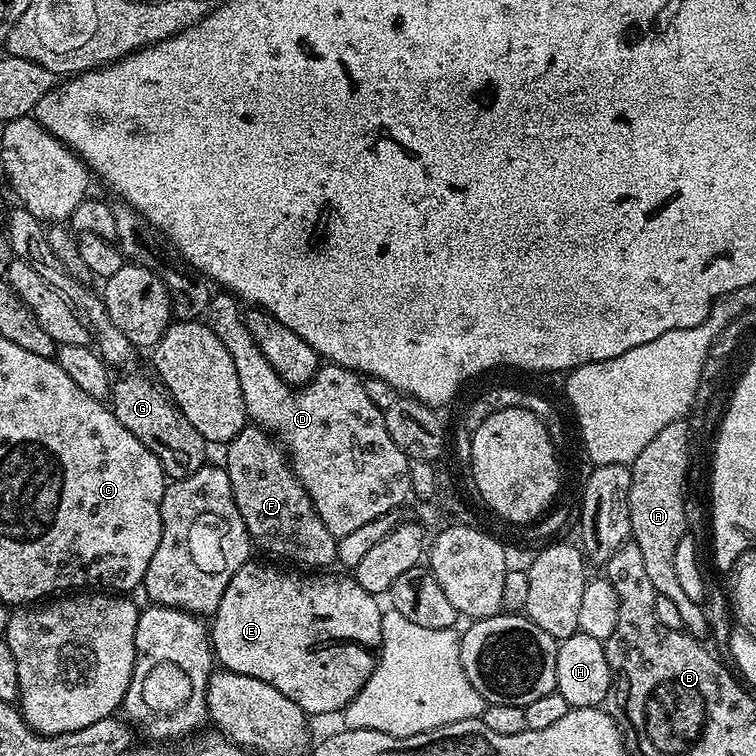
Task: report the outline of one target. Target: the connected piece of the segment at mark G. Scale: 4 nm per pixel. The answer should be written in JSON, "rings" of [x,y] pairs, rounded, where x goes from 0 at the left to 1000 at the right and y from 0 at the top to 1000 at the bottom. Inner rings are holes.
{"rings":[[[175,491],[155,496],[159,499],[155,503],[152,499],[146,513],[146,538],[156,558],[161,558],[161,563],[167,563],[167,569],[172,569],[172,574],[177,574],[177,579],[183,579],[188,590],[193,590],[193,595],[198,595],[198,601],[209,606],[224,636],[239,635],[257,627],[270,618],[270,602],[278,597],[276,589],[267,579],[267,574],[262,574],[257,563],[251,563],[246,548],[241,548],[228,533],[228,525],[210,501]]]}

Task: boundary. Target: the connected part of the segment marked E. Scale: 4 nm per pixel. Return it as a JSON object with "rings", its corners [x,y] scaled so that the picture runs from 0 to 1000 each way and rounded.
{"rings":[[[329,741],[327,745],[316,751],[313,759],[304,767],[304,774],[300,775],[299,783],[294,788],[294,795],[290,796],[290,802],[286,806],[278,828],[278,840],[280,844],[282,864],[284,872],[292,878],[300,888],[325,892],[328,896],[341,897],[343,901],[353,902],[357,907],[362,907],[365,913],[378,919],[378,923],[384,923],[390,933],[396,934],[403,946],[431,947],[444,942],[451,943],[460,931],[470,923],[476,915],[483,902],[488,899],[489,892],[496,884],[497,865],[504,852],[504,833],[505,833],[505,815],[507,806],[503,804],[499,794],[501,794],[493,784],[480,780],[479,775],[474,774],[470,763],[460,762],[442,762],[438,757],[392,757],[386,758],[381,754],[376,754],[370,749],[370,753],[362,749],[354,749],[349,743],[337,743],[337,741]]]}

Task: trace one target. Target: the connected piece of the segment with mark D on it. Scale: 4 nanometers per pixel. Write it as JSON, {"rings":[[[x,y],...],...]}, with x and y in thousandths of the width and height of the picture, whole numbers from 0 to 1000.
{"rings":[[[295,384],[287,385],[284,390],[282,390],[280,394],[280,405],[279,405],[279,413],[278,413],[278,433],[283,437],[283,442],[288,442],[288,450],[294,452],[294,458],[299,458],[299,463],[304,468],[304,475],[310,479],[310,489],[312,493],[315,493],[315,507],[320,509],[320,526],[325,532],[325,542],[328,544],[328,554],[332,557],[332,560],[336,562],[345,561],[348,570],[351,573],[358,574],[369,586],[373,589],[384,612],[386,616],[388,624],[392,626],[392,630],[397,636],[399,638],[399,643],[402,647],[407,649],[410,653],[410,659],[415,664],[415,669],[421,675],[421,680],[426,685],[426,690],[431,690],[431,696],[437,701],[437,706],[442,706],[446,712],[451,709],[456,709],[458,706],[468,706],[468,701],[474,701],[474,696],[484,696],[484,690],[495,690],[495,685],[505,685],[507,683],[512,683],[515,680],[522,679],[525,675],[524,671],[528,669],[529,665],[533,664],[534,660],[541,660],[545,644],[542,643],[542,616],[540,615],[542,604],[536,601],[533,593],[528,593],[524,586],[521,585],[521,579],[516,579],[516,569],[511,569],[511,558],[508,557],[508,548],[504,545],[503,540],[500,537],[495,537],[495,532],[489,532],[489,525],[484,521],[484,511],[481,509],[481,503],[478,501],[472,493],[468,493],[462,489],[462,487],[454,487],[450,481],[440,481],[438,479],[430,480],[419,492],[415,493],[411,503],[407,504],[406,508],[399,508],[396,511],[388,511],[385,508],[380,508],[377,505],[376,500],[373,497],[369,497],[369,495],[362,489],[362,484],[357,484],[357,479],[352,474],[352,468],[347,468],[347,463],[340,458],[340,455],[336,452],[336,442],[331,442],[331,437],[325,431],[325,426],[323,425],[323,413],[320,411],[320,402],[313,393],[308,392],[307,388],[299,386]]]}

